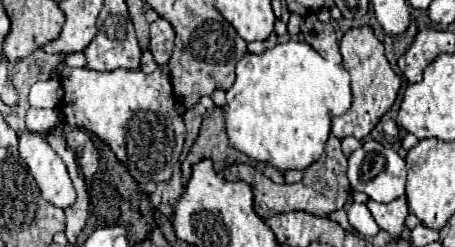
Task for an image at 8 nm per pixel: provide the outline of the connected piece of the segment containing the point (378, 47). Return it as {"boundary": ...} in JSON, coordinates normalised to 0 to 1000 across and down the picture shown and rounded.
{"boundary":[[[811,105],[771,113],[754,138],[749,227],[754,227],[754,267],[771,300],[776,421],[754,470],[732,478],[732,518],[727,526],[741,559],[780,551],[780,559],[798,567],[824,518],[833,478],[864,429],[864,413],[873,397],[873,372],[877,372],[877,348],[881,348],[881,324],[864,291],[864,275],[855,267],[855,251],[846,235],[846,211],[842,211],[842,178],[820,138],[820,113],[811,113]]]}

